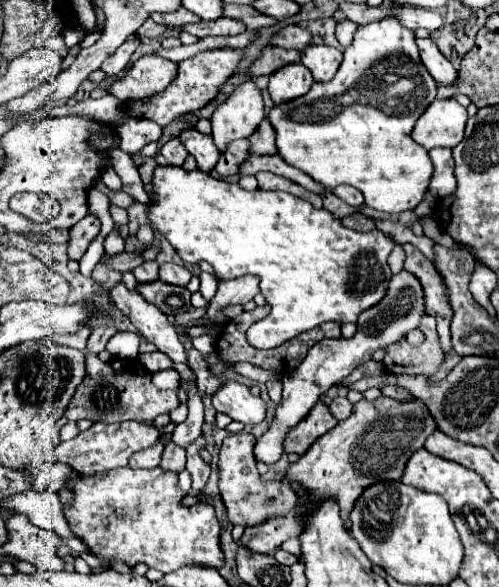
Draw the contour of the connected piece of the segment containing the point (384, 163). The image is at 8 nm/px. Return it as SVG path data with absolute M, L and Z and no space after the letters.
M393 16L363 24L357 28L353 44L349 48L345 48L343 64L337 70L333 80L315 82L311 86L311 92L307 92L307 96L295 98L289 104L281 104L281 106L273 108L269 114L269 122L273 124L273 128L277 132L279 156L283 156L287 160L287 164L293 164L295 168L303 170L315 182L323 184L329 190L333 190L339 184L355 186L365 196L365 202L369 208L389 212L389 214L413 210L425 198L425 192L427 192L427 186L429 186L429 180L433 174L433 164L429 160L429 152L423 146L415 144L415 140L411 138L411 130L415 128L415 122L423 114L427 104L417 104L411 100L407 114L403 114L403 116L391 114L389 116L371 104L355 104L355 102L347 104L347 100L351 100L351 98L347 98L347 94L353 88L357 88L357 80L361 80L365 76L369 76L371 80L379 78L379 70L377 70L379 64L383 64L387 58L395 56L395 54L405 54L411 58L413 64L421 64L413 30L399 24L399 20L395 20Z

